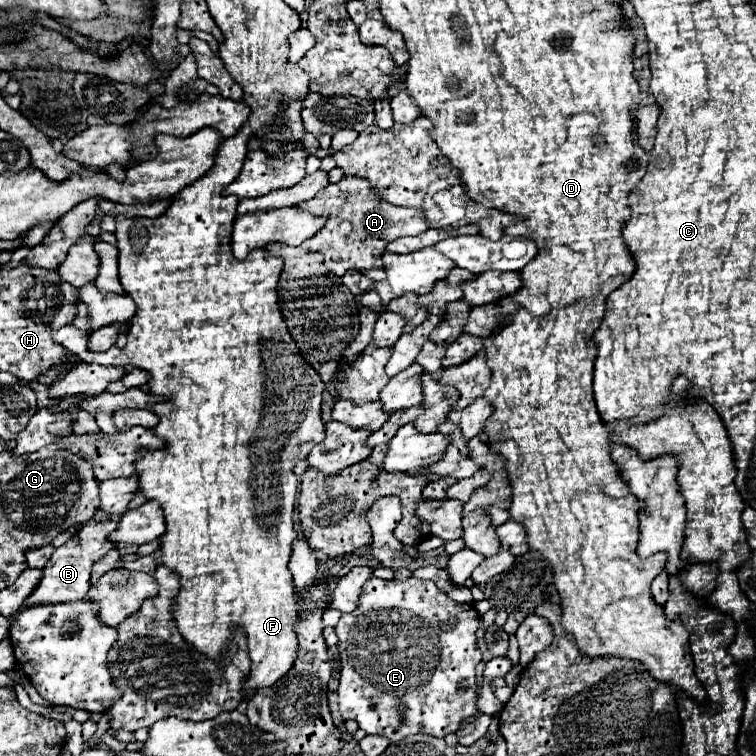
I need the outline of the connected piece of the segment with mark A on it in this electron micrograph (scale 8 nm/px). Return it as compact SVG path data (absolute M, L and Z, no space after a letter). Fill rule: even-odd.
M343 177L339 183L327 185L323 191L317 193L317 197L313 197L311 201L305 201L297 207L303 211L311 211L315 215L327 217L327 225L313 239L305 241L303 247L323 253L327 269L335 275L343 275L345 271L355 267L355 269L363 271L363 275L367 275L369 279L381 281L381 279L385 279L381 257L385 253L387 243L391 243L399 237L405 237L405 235L419 235L429 229L423 211L413 209L413 207L397 207L397 205L391 205L391 203L379 199L379 195L373 193L371 183L367 183L367 179L359 179L359 177ZM343 221L351 223L349 235L339 235L339 231L337 231L339 223L343 223Z

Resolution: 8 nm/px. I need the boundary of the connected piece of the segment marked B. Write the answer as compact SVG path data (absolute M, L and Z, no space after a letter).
M103 519L103 521L87 521L79 527L79 531L59 549L55 549L53 557L49 559L47 567L43 569L43 579L39 583L39 587L29 595L29 599L23 603L21 609L31 607L31 605L39 605L39 603L59 603L59 601L77 601L83 599L83 595L89 591L91 583L91 567L95 561L99 561L107 551L115 549L117 545L111 543L107 539L107 535L111 535L111 531L115 531L117 523L111 519Z

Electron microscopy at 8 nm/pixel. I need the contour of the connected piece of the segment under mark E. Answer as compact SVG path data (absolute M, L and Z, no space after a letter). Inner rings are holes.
M371 577L365 583L365 587L363 587L363 593L361 593L357 609L353 613L341 615L341 619L339 619L337 627L335 627L337 637L339 637L339 657L341 657L341 683L339 683L339 691L337 691L339 693L341 717L343 719L353 719L353 721L359 723L359 727L365 733L369 733L369 735L383 735L389 741L401 741L403 737L415 735L415 733L425 733L425 735L433 735L433 737L445 737L449 733L455 733L463 719L473 717L477 713L477 707L475 707L475 701L477 701L477 691L475 691L475 687L477 687L477 673L475 673L475 667L477 667L477 663L483 657L481 649L477 647L477 637L475 637L475 631L479 629L479 619L481 619L481 615L475 609L475 605L455 603L449 595L439 591L433 581L423 581L423 579L417 579L417 577L409 577L407 581L383 581L383 579ZM449 619L455 619L455 627L443 631L439 625L449 621ZM461 681L469 683L469 687L465 691L459 689Z

